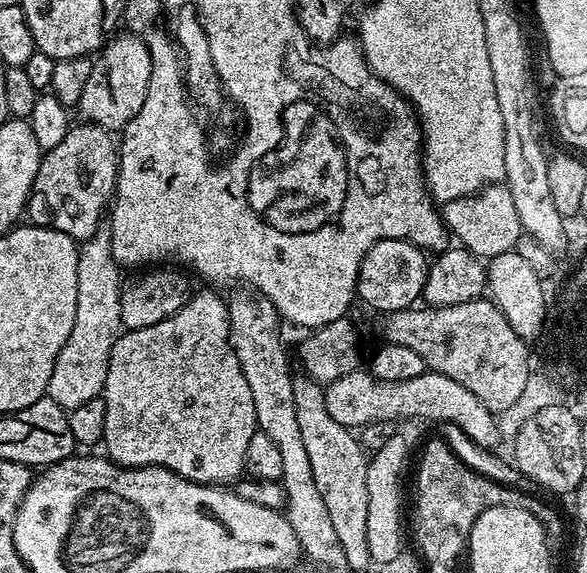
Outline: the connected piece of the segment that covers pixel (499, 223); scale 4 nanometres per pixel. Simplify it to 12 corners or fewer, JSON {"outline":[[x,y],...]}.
{"outline":[[506,184],[443,203],[449,233],[489,260],[524,234]]}

